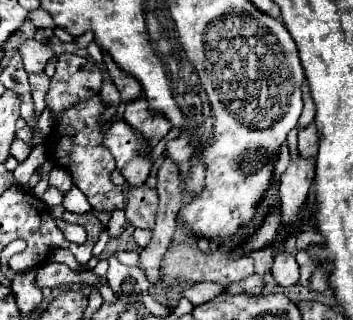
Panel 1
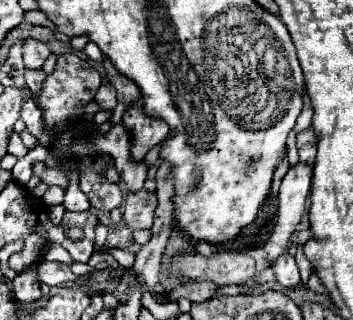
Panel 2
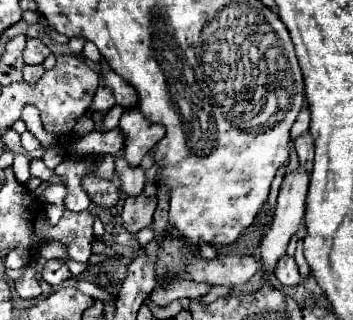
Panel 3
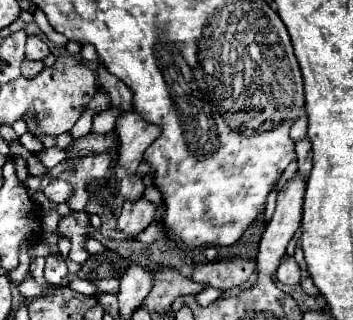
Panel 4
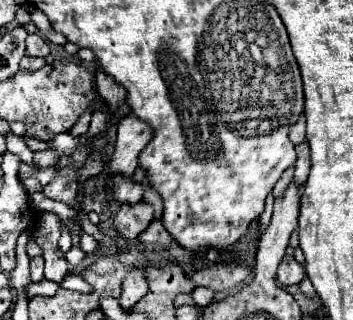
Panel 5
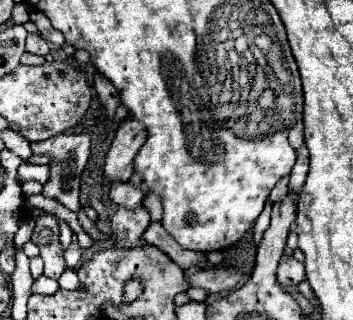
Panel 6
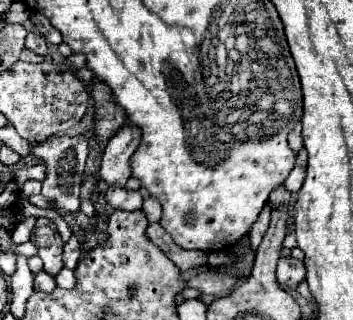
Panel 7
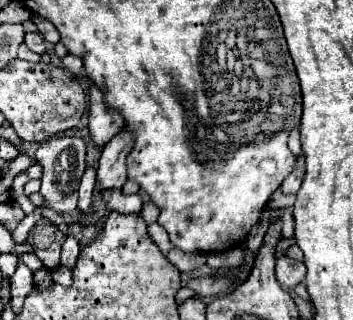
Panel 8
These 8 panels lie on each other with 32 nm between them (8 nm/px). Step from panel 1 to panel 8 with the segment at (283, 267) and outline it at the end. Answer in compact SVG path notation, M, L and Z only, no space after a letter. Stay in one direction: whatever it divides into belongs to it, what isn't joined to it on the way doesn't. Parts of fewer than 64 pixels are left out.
M280 256L276 262L276 278L282 288L292 290L296 284L300 284L306 276L306 266L294 258Z

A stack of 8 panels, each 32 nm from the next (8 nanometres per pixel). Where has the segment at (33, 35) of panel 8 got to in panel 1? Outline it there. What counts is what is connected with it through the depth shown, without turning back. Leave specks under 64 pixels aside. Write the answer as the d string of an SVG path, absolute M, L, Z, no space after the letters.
M26 40L20 46L20 56L24 62L24 70L28 74L40 74L40 72L44 72L46 64L52 58L56 58L56 52L38 40Z

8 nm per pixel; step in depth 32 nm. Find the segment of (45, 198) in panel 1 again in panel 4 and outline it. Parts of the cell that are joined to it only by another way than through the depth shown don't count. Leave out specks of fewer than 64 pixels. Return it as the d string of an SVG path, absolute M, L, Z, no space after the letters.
M52 180L46 188L44 188L43 193L46 197L53 203L65 203L70 194L72 194L72 186L64 180Z

